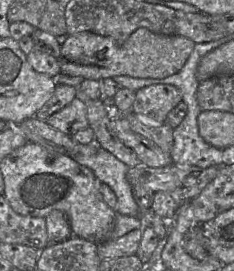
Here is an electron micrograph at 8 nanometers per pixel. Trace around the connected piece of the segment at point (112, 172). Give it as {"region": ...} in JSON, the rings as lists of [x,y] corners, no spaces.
{"region":[[[97,144],[93,154],[69,155],[78,164],[89,168],[95,177],[107,184],[117,197],[117,204],[113,209],[122,215],[138,217],[140,207],[136,203],[132,186],[127,180],[129,167],[113,154]]]}

